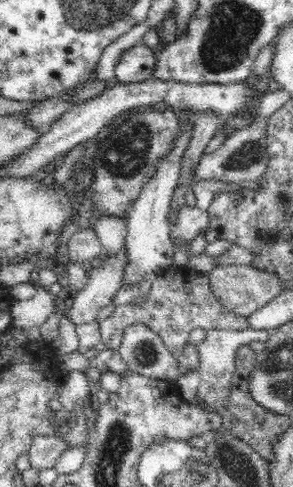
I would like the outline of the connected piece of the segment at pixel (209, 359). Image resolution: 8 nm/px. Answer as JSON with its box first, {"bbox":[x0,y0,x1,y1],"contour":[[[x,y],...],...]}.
{"bbox":[176,330,273,412],"contour":[[[206,330],[206,339],[197,344],[200,354],[199,366],[189,374],[176,378],[181,398],[191,406],[201,407],[210,412],[221,410],[229,402],[229,388],[236,368],[236,352],[240,346],[251,342],[267,342],[273,330]]]}

